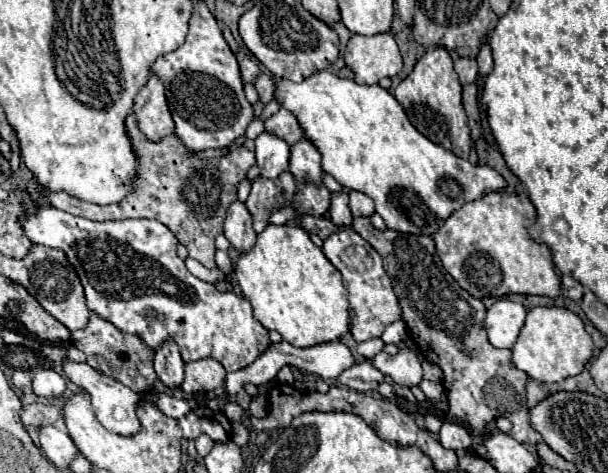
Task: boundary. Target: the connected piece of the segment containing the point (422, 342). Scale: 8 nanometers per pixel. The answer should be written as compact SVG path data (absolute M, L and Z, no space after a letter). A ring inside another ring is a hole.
M353 218L351 228L359 236L363 236L383 256L385 272L391 278L395 294L397 294L397 298L401 302L403 320L409 326L411 340L417 344L417 348L421 350L425 360L437 364L443 370L443 386L447 388L449 414L459 418L461 422L469 424L469 428L475 434L481 434L489 420L497 420L501 416L507 416L513 422L513 428L511 428L513 438L517 438L519 442L525 442L525 444L541 442L539 432L529 422L529 408L527 408L527 382L529 382L529 376L513 366L511 350L501 350L501 348L491 346L491 342L487 340L487 332L483 328L483 320L485 320L483 302L473 298L471 294L467 294L451 278L451 274L447 274L447 270L443 268L441 258L439 258L439 254L435 250L433 238L431 236L411 236L411 234L401 234L401 232L393 232L393 230L379 232L379 230L375 230L371 226L369 218ZM441 326L455 326L455 330L451 334L447 334L447 332L441 332ZM461 346L467 346L473 352L473 358L467 358L461 352Z

